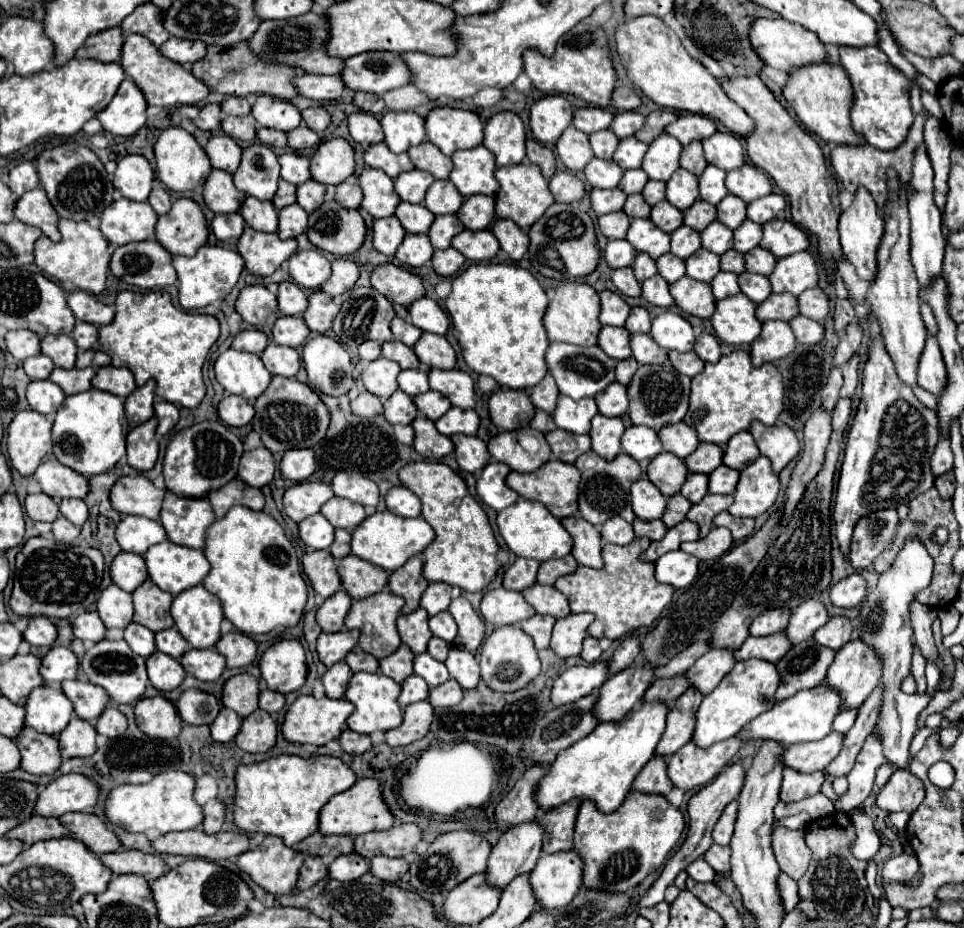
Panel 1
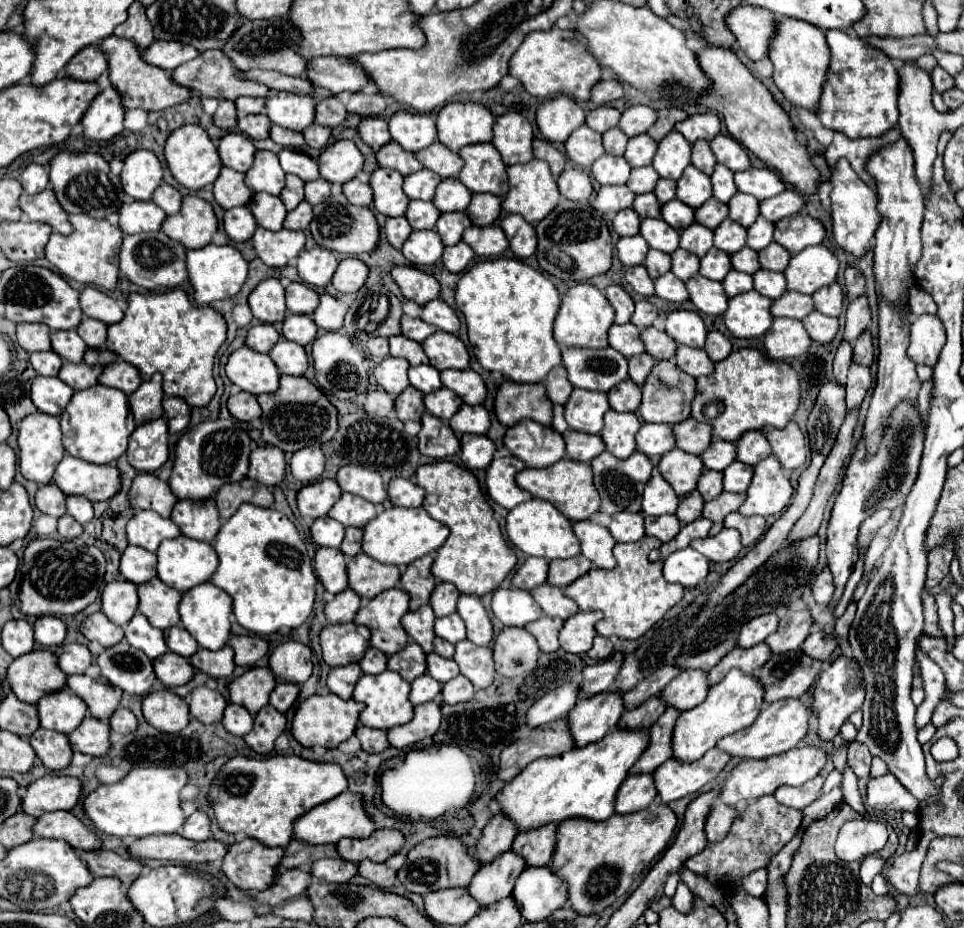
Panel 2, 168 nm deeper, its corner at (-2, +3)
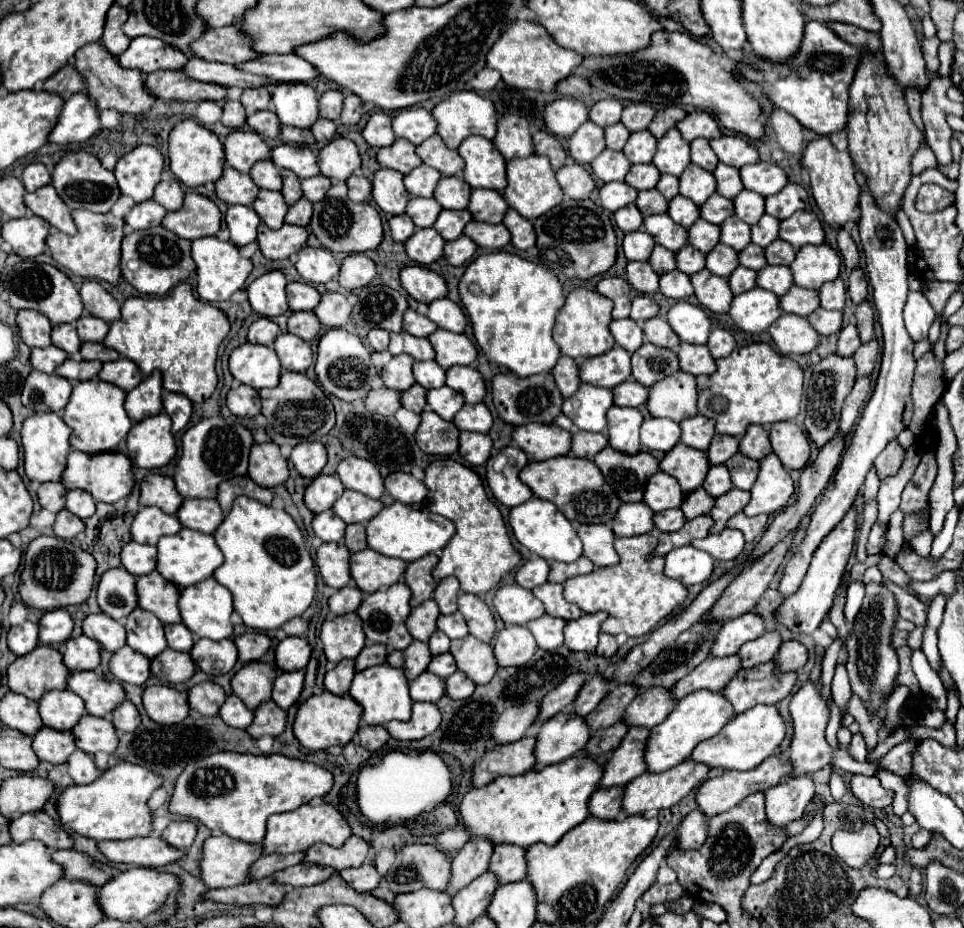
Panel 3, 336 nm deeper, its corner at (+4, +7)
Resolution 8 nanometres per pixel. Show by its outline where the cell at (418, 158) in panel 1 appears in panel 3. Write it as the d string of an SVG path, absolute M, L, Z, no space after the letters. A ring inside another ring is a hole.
M438 134L416 146L416 154L422 158L424 164L436 168L444 176L454 176L464 168L462 156L456 150L450 150Z

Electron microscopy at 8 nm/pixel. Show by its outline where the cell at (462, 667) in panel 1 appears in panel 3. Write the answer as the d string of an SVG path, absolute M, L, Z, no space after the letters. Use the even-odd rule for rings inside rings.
M474 636L452 640L450 654L458 664L458 670L476 684L488 684L498 670L492 646L476 640Z

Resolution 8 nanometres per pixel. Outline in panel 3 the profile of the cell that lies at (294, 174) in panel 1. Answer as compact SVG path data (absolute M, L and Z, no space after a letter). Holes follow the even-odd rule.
M280 144L272 150L272 160L278 168L292 170L298 178L312 178L320 174L316 156L308 146L298 144Z

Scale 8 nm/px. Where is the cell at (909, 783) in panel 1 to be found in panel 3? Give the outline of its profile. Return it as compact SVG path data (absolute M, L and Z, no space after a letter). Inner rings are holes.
M854 776L850 790L864 806L870 808L886 808L894 798L892 790L882 788L878 776Z

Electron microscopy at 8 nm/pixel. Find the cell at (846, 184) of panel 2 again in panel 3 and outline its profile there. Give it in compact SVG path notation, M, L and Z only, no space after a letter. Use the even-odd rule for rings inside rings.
M822 136L808 144L800 162L810 168L810 190L816 200L816 206L822 212L824 222L834 228L844 228L848 222L856 224L860 220L860 186L856 182L850 154L836 150L832 142Z

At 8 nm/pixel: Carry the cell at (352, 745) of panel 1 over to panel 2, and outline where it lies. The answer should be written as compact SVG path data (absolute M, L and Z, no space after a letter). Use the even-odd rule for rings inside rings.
M358 726L356 736L362 742L362 750L366 750L370 754L382 752L390 746L388 740L386 740L386 734L382 730L374 730L374 728L368 728L368 726Z

